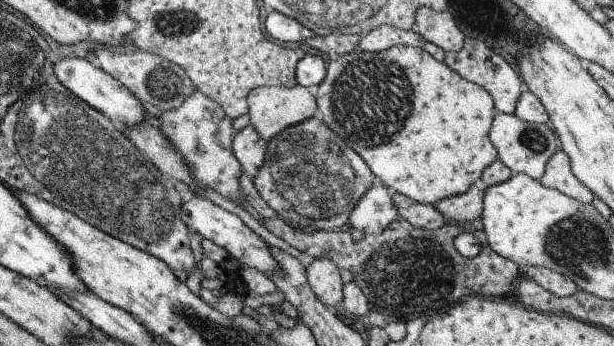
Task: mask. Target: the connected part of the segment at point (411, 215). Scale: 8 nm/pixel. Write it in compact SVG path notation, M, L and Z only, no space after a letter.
M394 192L392 194L393 202L399 211L400 218L408 220L416 227L424 229L438 229L447 223L440 210L437 210L432 204L421 204L414 202L404 194Z

